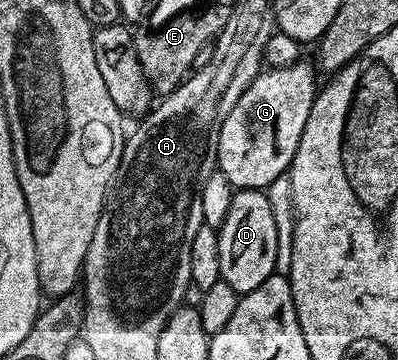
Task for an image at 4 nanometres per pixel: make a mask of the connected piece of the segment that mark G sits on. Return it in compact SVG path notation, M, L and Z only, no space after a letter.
M301 61L292 63L289 67L261 70L256 80L242 93L242 97L238 97L234 109L226 113L226 121L222 121L222 129L218 133L216 166L231 181L233 188L266 189L292 166L292 158L302 141L310 109L318 94L318 82L316 83L318 71L313 64L312 67L307 61Z

